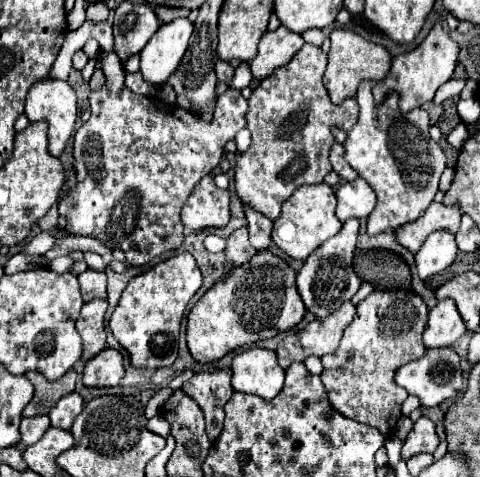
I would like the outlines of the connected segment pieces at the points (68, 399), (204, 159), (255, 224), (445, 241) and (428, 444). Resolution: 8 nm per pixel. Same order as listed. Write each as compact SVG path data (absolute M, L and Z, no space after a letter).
M72 392L72 394L64 396L56 404L56 408L50 412L52 426L62 428L62 430L70 430L72 424L74 424L74 420L80 416L82 408L84 408L84 400L82 400L82 396L78 392Z
M100 50L100 60L102 60L102 70L106 74L106 86L100 90L100 92L92 92L90 94L90 106L92 106L92 116L88 122L84 122L76 136L74 136L74 168L76 168L76 174L78 174L78 186L76 190L72 192L72 196L68 196L66 200L62 200L58 206L60 206L60 214L66 218L66 230L72 232L72 234L78 234L78 236L92 236L96 240L100 240L102 244L106 244L108 248L120 248L124 250L126 254L126 260L128 264L132 266L144 266L148 264L154 256L160 256L164 252L170 252L170 250L176 250L182 246L184 242L184 224L180 220L180 210L188 198L188 194L192 192L192 188L200 182L202 176L210 174L218 164L220 164L220 158L222 158L222 152L224 152L224 146L226 142L234 140L234 136L246 126L246 120L244 120L244 114L248 110L248 102L246 98L240 94L240 90L236 88L228 88L222 95L217 98L216 106L213 113L212 122L204 122L200 120L196 114L188 112L182 114L182 110L174 104L166 104L166 102L160 102L158 98L154 96L138 96L134 92L130 92L126 86L124 86L124 68L120 64L120 58L114 54L114 52L104 52Z
M244 204L248 228L250 228L250 244L256 250L266 250L270 244L270 230L272 230L272 220L268 220L264 214L254 210L250 204Z
M440 230L440 232L430 234L424 246L416 252L418 276L426 280L428 276L442 272L456 260L456 254L458 254L458 244L452 232Z
M422 416L412 432L408 434L404 446L402 446L402 458L408 460L412 458L414 454L420 454L420 452L428 452L428 454L434 454L434 450L438 448L440 440L438 440L438 434L434 430L434 422L426 416Z

